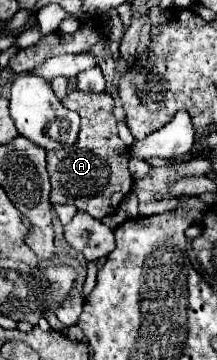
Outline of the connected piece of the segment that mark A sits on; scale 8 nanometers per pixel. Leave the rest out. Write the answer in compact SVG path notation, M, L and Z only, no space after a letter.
M74 89L64 97L62 103L68 109L74 109L82 123L78 143L48 153L48 173L52 183L50 201L60 205L74 205L78 211L84 211L94 219L104 219L118 209L118 205L126 199L126 195L130 195L132 189L132 175L128 171L130 153L124 141L118 137L114 99L106 91L88 93Z

